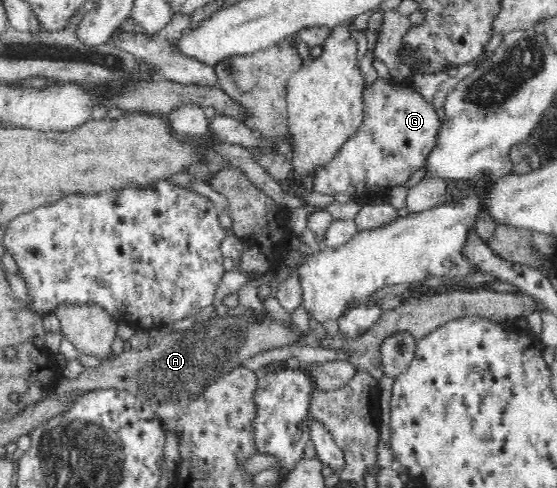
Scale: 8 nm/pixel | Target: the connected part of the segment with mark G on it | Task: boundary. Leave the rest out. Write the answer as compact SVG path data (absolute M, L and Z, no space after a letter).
M391 77L385 79L377 79L371 87L365 87L365 91L363 91L363 101L364 101L364 118L362 124L357 128L357 131L343 143L341 149L332 157L332 160L327 163L327 167L323 167L323 169L319 169L317 173L312 177L313 178L313 191L315 193L319 193L319 195L333 195L336 193L348 193L351 195L357 195L357 193L365 193L365 191L369 191L369 189L389 189L389 187L395 187L395 185L403 185L407 180L409 180L410 176L416 171L420 170L427 164L427 157L433 149L435 149L435 145L437 145L439 133L441 131L442 122L439 120L436 112L436 108L433 102L427 101L420 93L413 90L412 86L409 82L396 82Z

